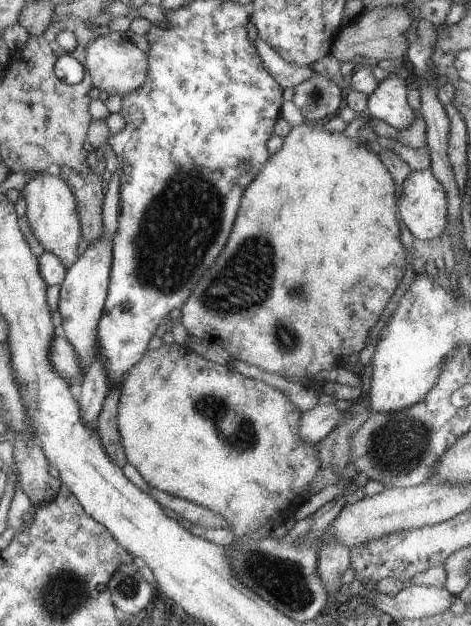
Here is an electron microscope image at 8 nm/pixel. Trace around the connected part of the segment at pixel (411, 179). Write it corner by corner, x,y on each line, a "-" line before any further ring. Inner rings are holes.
430,169
412,170
402,183
397,202
402,226
408,229
414,238
432,241
432,239
441,237
443,233
446,233
447,195
442,184
434,177

